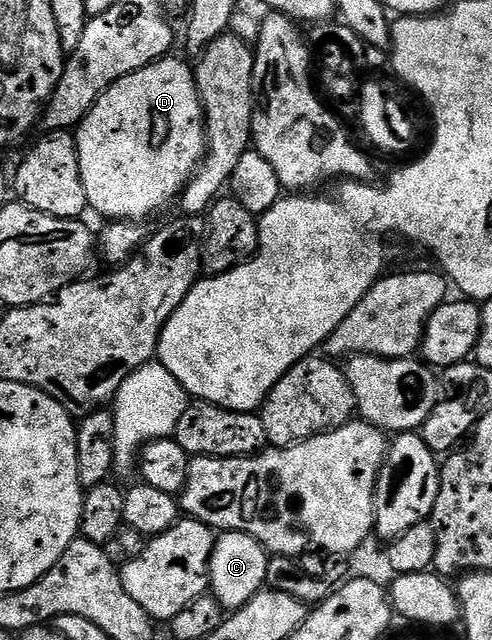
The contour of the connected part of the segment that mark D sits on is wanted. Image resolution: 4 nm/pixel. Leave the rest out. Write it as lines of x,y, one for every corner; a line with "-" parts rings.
169,55
160,58
159,61
150,63
130,75
114,82
102,96
94,103
94,107
80,122
75,130
76,146
78,147
78,163
80,164
80,174
82,175
82,187
86,191
88,209
91,212
101,213
112,221
130,221
133,223
143,222
143,217
152,217
159,209
164,209
168,204
175,202
180,194
184,192
184,186
192,178
208,147
208,134
204,128
204,106
200,103
200,96
196,90
196,75
191,64
187,65
184,61
179,61
176,55

